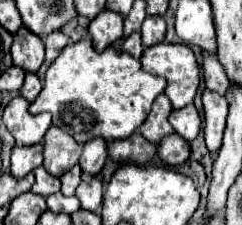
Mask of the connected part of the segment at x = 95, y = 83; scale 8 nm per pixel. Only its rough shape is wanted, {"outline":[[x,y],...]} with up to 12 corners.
{"outline":[[91,39],[49,65],[29,113],[77,143],[125,139],[163,77]]}

